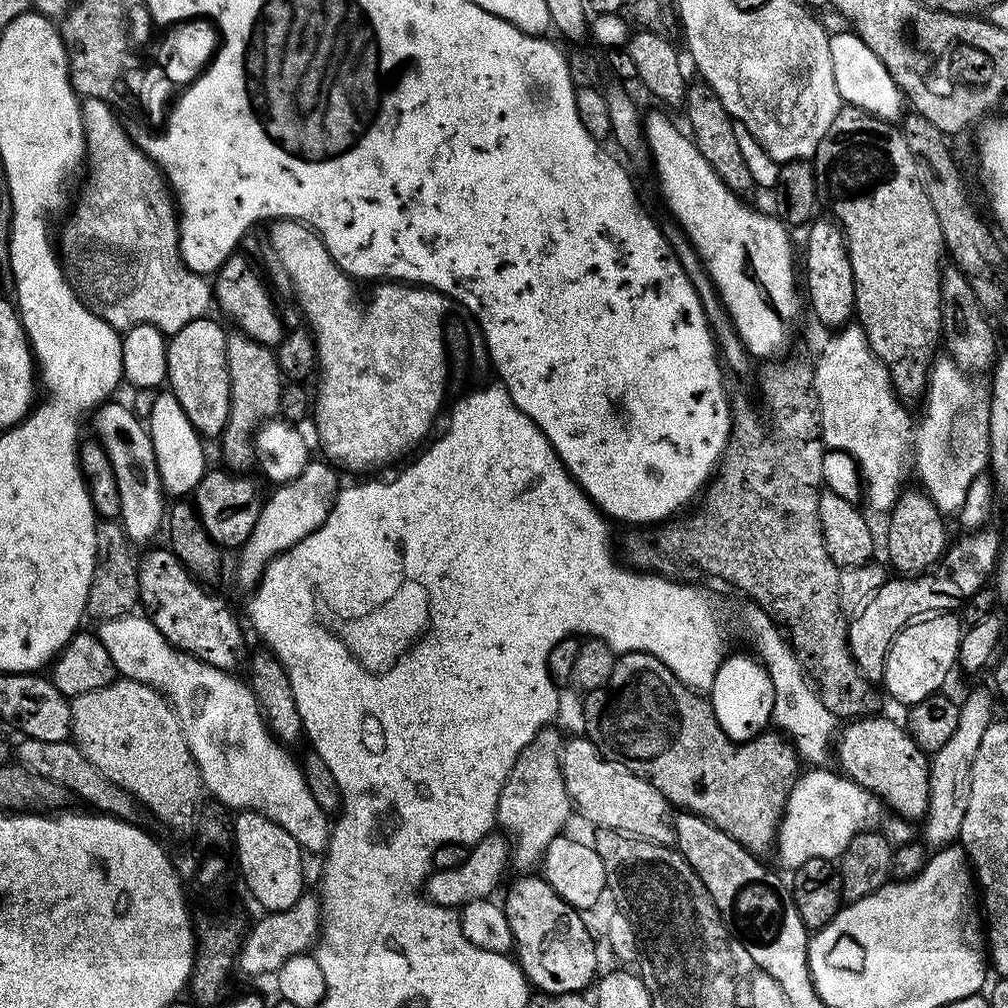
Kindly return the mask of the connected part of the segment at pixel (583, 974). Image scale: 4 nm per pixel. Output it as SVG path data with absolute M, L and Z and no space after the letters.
M520 874L517 880L508 888L508 893L502 899L502 907L512 931L512 943L514 945L514 959L524 972L529 985L537 993L557 996L558 994L570 994L571 992L583 993L584 987L591 985L597 979L596 972L596 944L592 941L592 932L584 925L584 920L577 909L572 908L550 886L540 874Z

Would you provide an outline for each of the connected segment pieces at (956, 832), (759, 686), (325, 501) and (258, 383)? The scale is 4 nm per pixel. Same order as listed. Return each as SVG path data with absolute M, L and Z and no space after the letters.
M972 692L962 700L954 735L946 741L942 750L931 753L928 766L928 812L922 821L922 840L929 849L937 850L945 845L955 845L960 839L962 818L966 818L966 806L970 806L970 778L974 758L978 758L982 734L986 734L986 730L994 722L993 697L989 696L984 692Z
M725 655L710 689L712 709L731 740L753 740L769 727L776 711L776 691L767 668L755 655Z
M312 458L302 470L298 478L285 484L273 487L272 497L269 495L264 501L262 510L258 514L258 522L254 522L254 530L250 538L238 549L240 561L236 564L236 584L240 588L255 589L260 583L266 566L275 556L281 556L296 544L306 538L306 534L314 534L322 522L330 514L336 501L336 494L340 491L341 481L336 481L337 469L320 458Z
M232 330L227 333L226 366L230 374L230 414L224 431L218 437L224 451L223 463L231 471L244 474L256 459L253 436L265 421L270 421L280 411L280 399L286 383L276 361L275 351L267 344L254 342L246 333Z

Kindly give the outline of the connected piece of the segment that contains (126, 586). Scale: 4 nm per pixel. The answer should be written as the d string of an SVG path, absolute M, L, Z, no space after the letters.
M101 519L96 526L96 561L94 562L94 578L90 578L90 594L88 595L89 617L93 616L96 622L131 616L137 611L140 602L138 590L138 563L134 545L124 532L124 526L119 519Z

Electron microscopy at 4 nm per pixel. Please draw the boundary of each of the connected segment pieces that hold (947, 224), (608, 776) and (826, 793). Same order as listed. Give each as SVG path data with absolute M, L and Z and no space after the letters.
M915 110L903 117L902 131L906 142L910 142L910 150L926 169L924 189L928 191L930 206L934 206L934 214L938 214L938 226L942 226L942 238L950 260L952 256L951 263L960 268L970 286L974 286L974 294L978 294L978 302L984 311L993 317L1000 317L1004 314L1004 292L1002 286L998 288L998 280L1004 279L998 276L998 268L1006 263L1006 257L999 242L992 237L991 230L976 217L972 209L972 202L960 178L960 170L944 141L947 140L945 133L941 132L939 124L930 122Z
M579 735L573 740L565 739L560 749L560 769L568 797L572 800L573 809L577 813L581 812L596 828L608 828L611 832L622 832L650 844L675 845L674 812L668 799L651 782L626 770L626 766L622 766L622 762L605 756L598 745L589 740L587 735Z
M816 766L808 770L812 772L805 771L796 777L796 785L790 790L774 845L774 856L788 870L801 868L814 858L832 860L840 857L848 843L860 832L881 823L880 797L872 795L839 771L827 772L826 769L824 766Z

